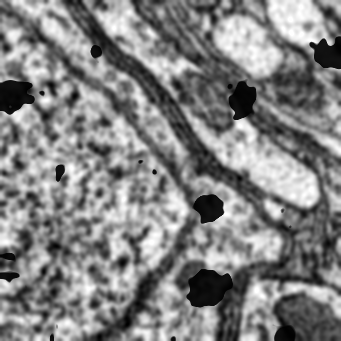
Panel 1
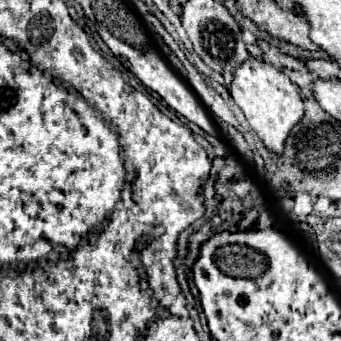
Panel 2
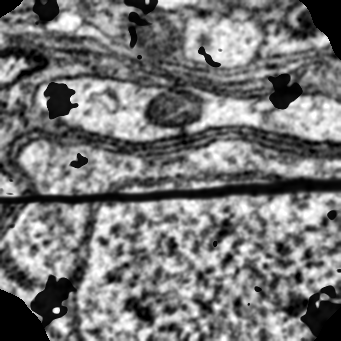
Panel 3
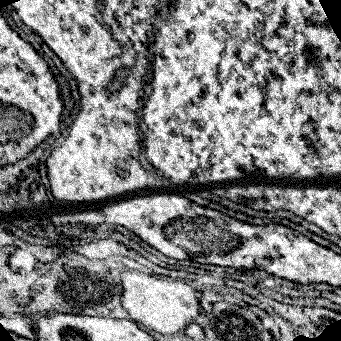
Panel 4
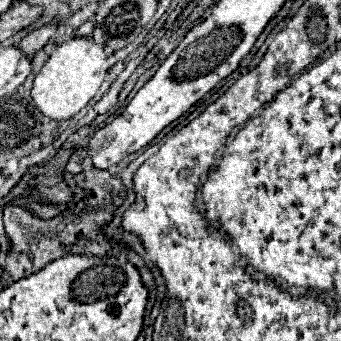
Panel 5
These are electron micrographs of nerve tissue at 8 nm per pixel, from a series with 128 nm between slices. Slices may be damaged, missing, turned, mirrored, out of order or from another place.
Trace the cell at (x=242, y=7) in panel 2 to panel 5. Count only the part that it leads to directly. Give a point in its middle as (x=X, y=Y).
(x=17, y=17)

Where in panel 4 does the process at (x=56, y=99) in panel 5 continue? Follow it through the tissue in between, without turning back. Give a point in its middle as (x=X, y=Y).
(x=166, y=307)

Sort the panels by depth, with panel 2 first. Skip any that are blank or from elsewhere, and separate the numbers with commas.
2, 5, 4, 1, 3

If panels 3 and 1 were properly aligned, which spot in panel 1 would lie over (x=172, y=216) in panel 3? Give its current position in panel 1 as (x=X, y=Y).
(x=125, y=208)

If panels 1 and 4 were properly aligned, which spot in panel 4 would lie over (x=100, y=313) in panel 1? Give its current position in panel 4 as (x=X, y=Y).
(x=158, y=22)

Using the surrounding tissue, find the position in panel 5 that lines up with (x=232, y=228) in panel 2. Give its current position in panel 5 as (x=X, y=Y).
(x=125, y=241)

